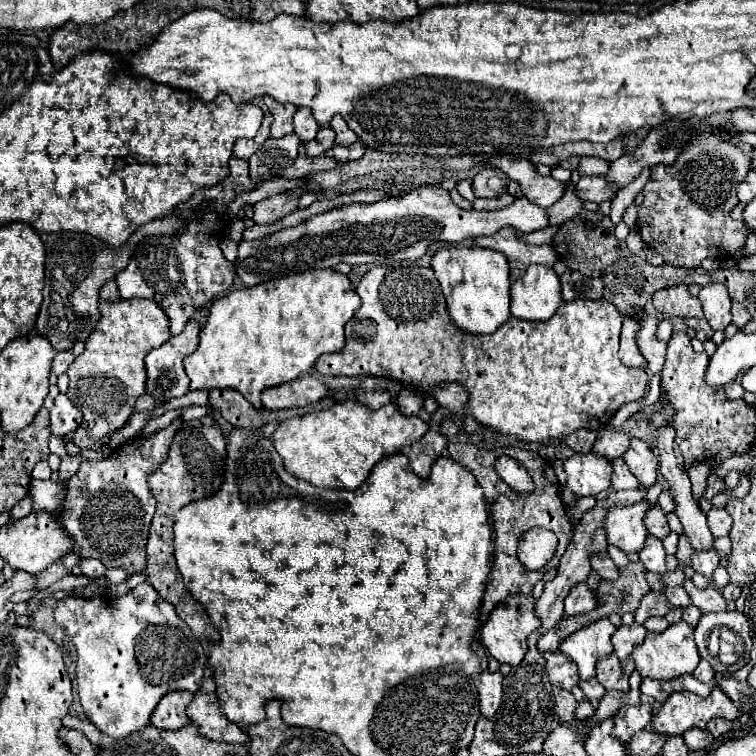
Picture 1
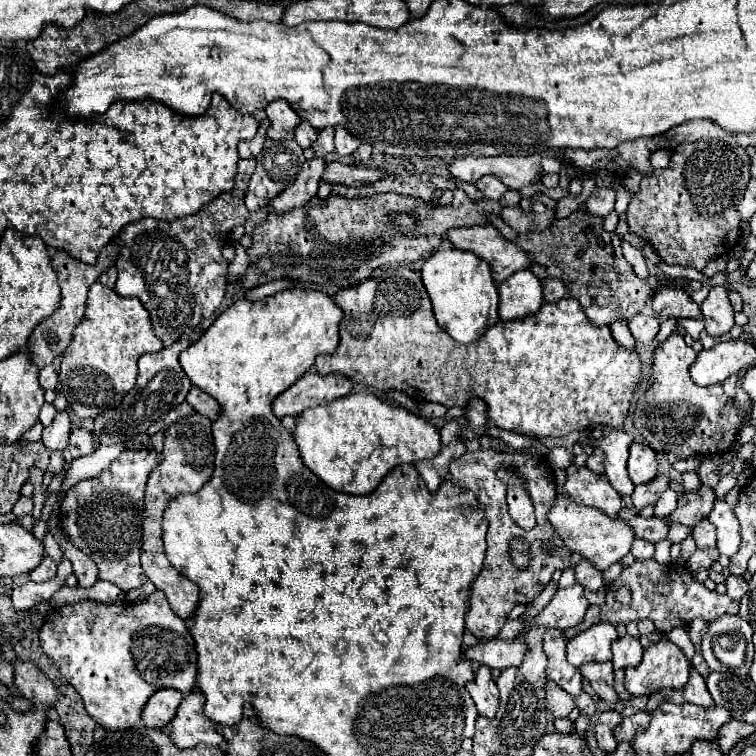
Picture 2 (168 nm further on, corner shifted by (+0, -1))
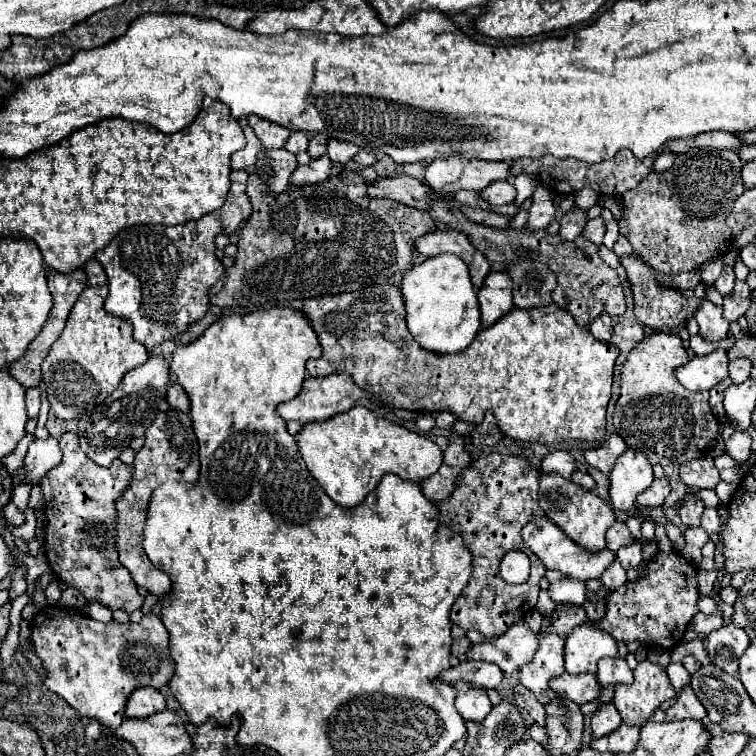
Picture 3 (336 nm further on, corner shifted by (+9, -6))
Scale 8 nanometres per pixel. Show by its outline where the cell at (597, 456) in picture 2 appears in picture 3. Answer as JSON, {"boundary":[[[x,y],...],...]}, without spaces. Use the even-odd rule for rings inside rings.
{"boundary":[[[575,470],[573,476],[571,476],[571,480],[575,480],[577,484],[581,484],[587,490],[595,490],[595,486],[597,486],[595,480],[593,480],[593,476],[589,472],[581,472],[581,470]]]}

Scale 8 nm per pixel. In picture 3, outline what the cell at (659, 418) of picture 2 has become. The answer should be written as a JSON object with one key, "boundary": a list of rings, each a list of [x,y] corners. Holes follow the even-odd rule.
{"boundary":[[[655,332],[639,342],[621,370],[621,396],[613,426],[629,448],[643,452],[649,464],[685,464],[711,450],[719,434],[719,418],[709,408],[709,392],[687,392],[675,378],[675,368],[689,356],[677,334]]]}

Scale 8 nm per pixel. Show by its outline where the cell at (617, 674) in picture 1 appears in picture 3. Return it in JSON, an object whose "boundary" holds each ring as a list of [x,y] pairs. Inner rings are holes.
{"boundary":[[[563,672],[555,680],[551,680],[551,688],[559,696],[569,698],[579,706],[585,704],[585,702],[597,700],[599,694],[601,694],[601,684],[599,684],[595,674],[575,674],[573,676],[573,674]]]}

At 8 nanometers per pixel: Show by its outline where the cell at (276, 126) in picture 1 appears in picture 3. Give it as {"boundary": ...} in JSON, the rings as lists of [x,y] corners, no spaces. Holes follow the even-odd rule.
{"boundary":[[[251,114],[247,120],[249,120],[249,126],[255,130],[257,138],[261,140],[261,144],[265,148],[283,148],[289,134],[291,134],[291,130],[287,130],[275,122],[269,122],[257,114]]]}

